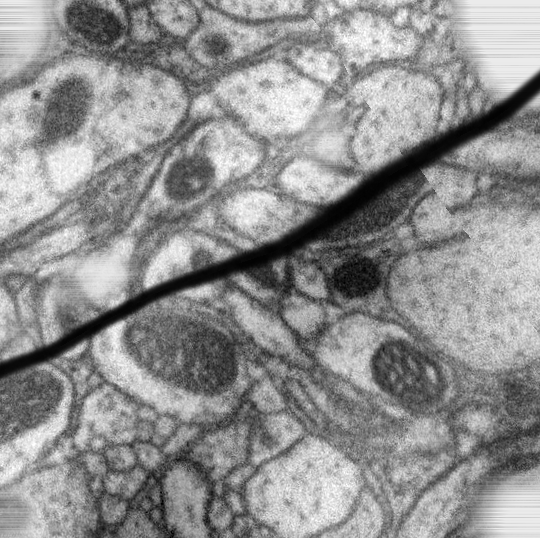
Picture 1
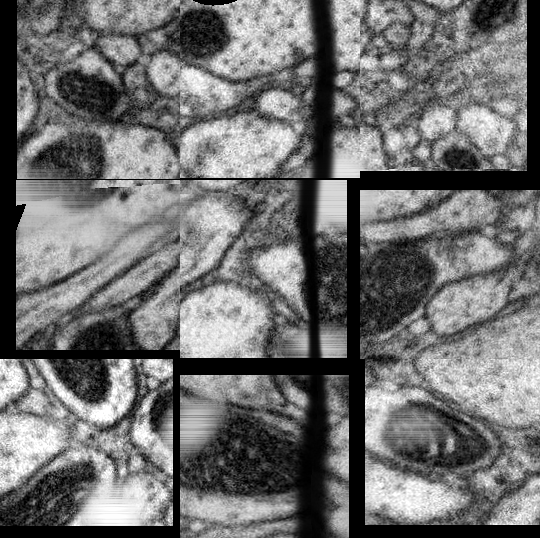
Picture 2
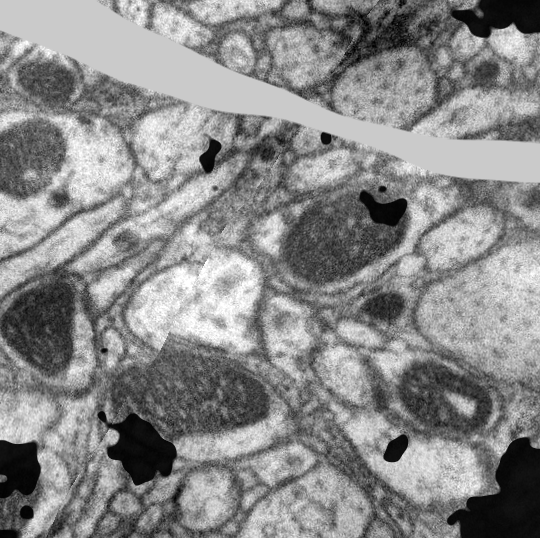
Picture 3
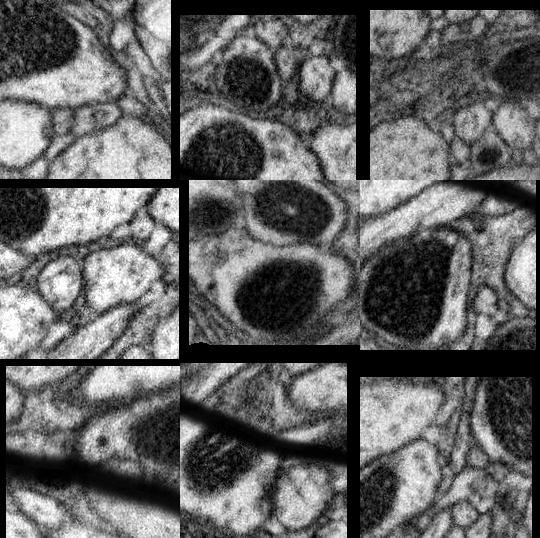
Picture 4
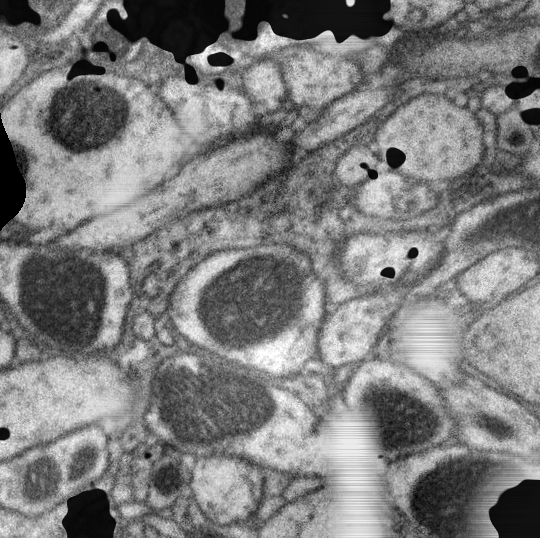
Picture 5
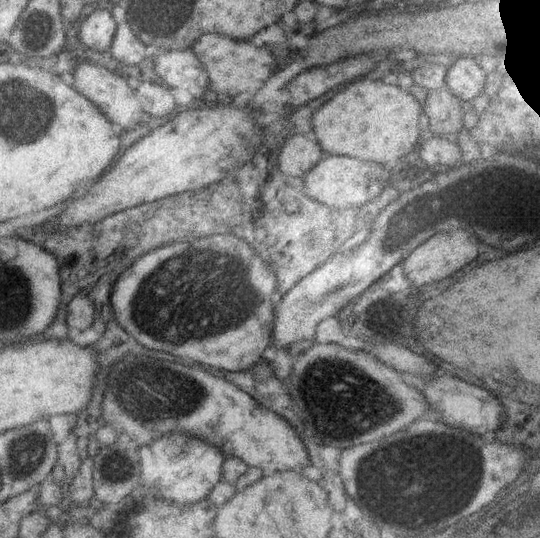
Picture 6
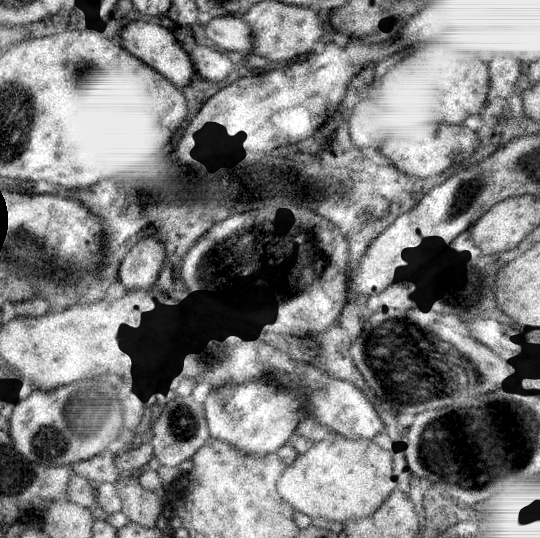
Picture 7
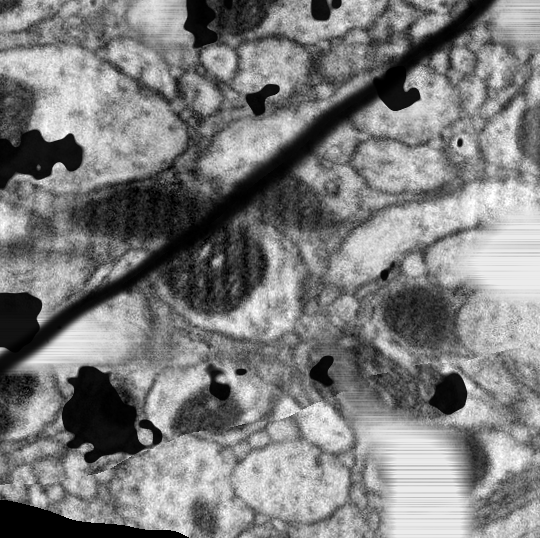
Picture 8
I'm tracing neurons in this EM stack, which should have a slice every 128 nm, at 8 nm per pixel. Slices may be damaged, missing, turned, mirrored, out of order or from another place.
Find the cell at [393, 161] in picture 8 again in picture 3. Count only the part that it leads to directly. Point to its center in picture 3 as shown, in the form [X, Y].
[329, 170]

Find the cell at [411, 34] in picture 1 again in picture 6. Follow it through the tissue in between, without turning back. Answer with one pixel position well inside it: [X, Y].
[234, 67]

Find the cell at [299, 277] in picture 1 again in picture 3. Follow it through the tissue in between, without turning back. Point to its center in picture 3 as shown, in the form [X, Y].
[352, 333]

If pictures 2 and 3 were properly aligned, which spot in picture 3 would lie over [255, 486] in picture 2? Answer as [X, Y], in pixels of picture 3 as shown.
[226, 423]

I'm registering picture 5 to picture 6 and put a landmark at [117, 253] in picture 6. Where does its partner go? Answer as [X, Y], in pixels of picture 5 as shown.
[181, 258]

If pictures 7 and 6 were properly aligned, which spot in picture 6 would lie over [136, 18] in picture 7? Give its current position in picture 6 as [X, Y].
[74, 53]

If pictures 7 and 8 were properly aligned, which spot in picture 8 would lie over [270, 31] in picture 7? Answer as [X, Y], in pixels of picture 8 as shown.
[270, 70]

